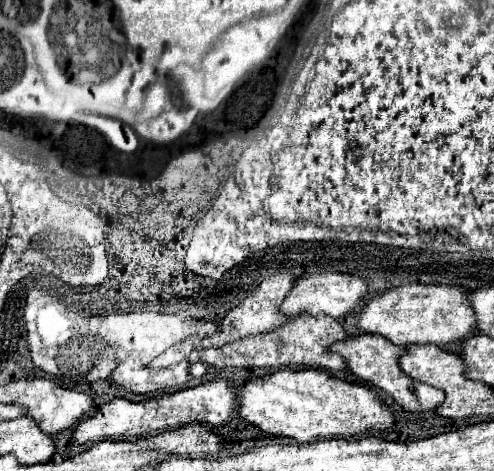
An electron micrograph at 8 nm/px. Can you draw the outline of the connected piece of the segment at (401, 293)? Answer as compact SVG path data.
M404 284L372 298L358 314L364 332L380 334L392 344L448 344L476 330L476 314L468 308L466 290L460 286Z

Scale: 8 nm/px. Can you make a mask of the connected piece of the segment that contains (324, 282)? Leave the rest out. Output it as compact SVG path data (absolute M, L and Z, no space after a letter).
M342 272L306 274L294 284L294 288L290 290L290 294L284 300L280 310L288 312L288 314L294 314L294 312L310 312L314 316L326 314L336 320L342 320L344 316L348 316L350 312L356 310L358 302L366 296L366 292L368 292L368 282L354 274L342 274Z

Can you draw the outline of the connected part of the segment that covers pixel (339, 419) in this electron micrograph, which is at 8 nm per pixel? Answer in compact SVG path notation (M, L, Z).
M278 370L266 378L252 378L240 394L240 416L262 432L288 436L296 442L386 430L394 422L390 408L372 390L328 376L322 370Z

